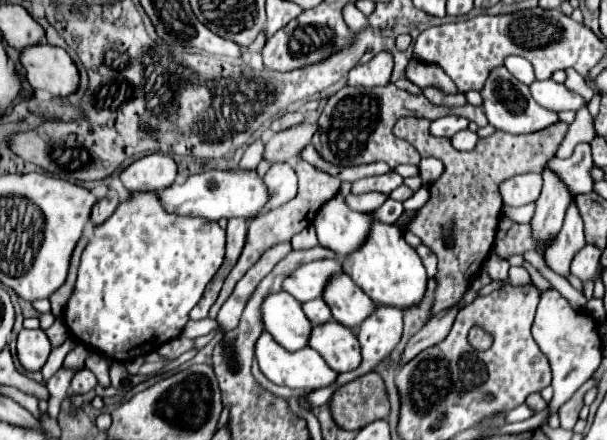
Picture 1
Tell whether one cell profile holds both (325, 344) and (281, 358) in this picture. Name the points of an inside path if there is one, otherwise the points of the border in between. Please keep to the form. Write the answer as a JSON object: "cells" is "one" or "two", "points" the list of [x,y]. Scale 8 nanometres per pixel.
{"cells":"two","points":[[309,346],[315,349],[317,353],[321,354],[321,357],[325,359],[327,365],[330,365],[333,368],[334,372],[340,374]]}

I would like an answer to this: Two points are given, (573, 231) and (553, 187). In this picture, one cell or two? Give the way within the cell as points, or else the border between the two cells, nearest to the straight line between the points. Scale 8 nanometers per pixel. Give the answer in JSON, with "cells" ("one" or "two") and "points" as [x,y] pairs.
{"cells":"two","points":[[551,240],[557,238],[557,235],[561,230],[567,209],[569,209],[571,203],[574,202]]}

